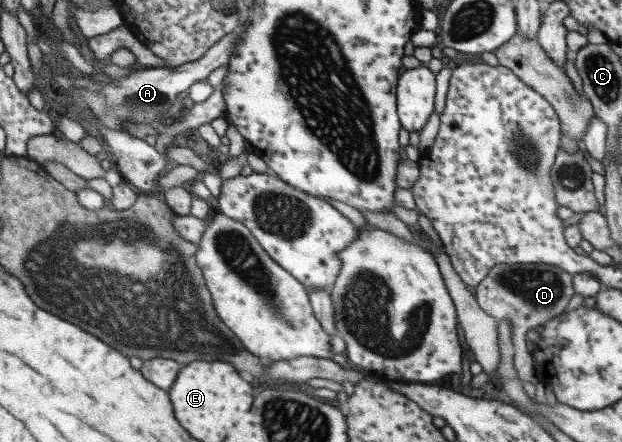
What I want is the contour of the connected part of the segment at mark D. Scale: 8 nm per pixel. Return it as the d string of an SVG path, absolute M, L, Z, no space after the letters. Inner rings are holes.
M543 263L497 264L487 272L485 278L472 289L474 299L484 313L491 317L509 320L513 344L513 367L523 382L535 385L538 378L532 366L532 357L527 350L525 334L530 329L543 325L544 321L564 311L573 293L572 276L555 265Z

